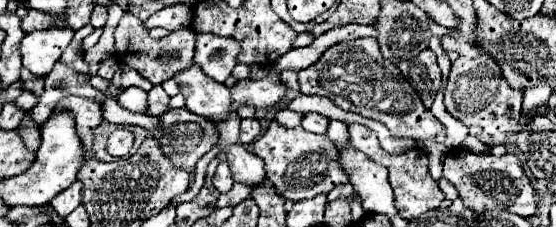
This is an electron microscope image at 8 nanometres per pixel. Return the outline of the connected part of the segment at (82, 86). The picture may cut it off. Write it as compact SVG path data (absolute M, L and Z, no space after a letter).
M61 62L55 64L55 68L51 70L51 74L45 78L45 92L39 98L39 104L31 110L31 116L35 118L35 122L43 122L49 118L51 110L55 108L55 104L65 98L65 96L81 96L92 99L99 104L105 100L101 93L89 84L89 76L81 74Z

